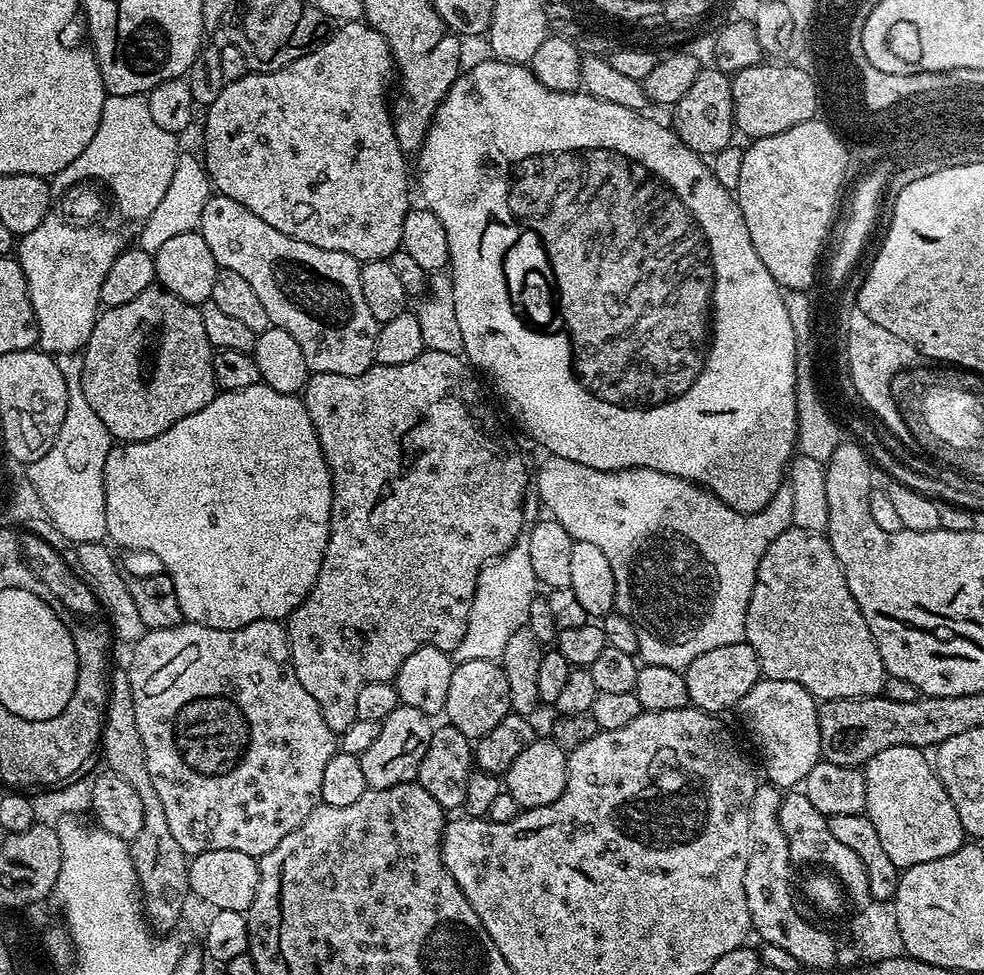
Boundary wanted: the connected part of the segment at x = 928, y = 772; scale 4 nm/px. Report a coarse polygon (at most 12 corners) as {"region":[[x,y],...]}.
{"region":[[890,746],[862,768],[867,818],[897,870],[966,833],[929,757]]}

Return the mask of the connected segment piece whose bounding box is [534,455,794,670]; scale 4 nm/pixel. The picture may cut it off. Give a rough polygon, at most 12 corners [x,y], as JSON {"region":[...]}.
{"region":[[549,455],[534,488],[598,546],[644,664],[744,640],[788,482],[757,512],[649,468]]}

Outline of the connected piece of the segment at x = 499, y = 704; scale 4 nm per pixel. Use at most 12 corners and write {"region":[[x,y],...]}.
{"region":[[494,660],[456,664],[443,715],[479,738],[510,715]]}

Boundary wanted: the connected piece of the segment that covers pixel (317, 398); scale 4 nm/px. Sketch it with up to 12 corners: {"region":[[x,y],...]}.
{"region":[[459,355],[317,372],[326,726],[466,634],[524,456]]}

